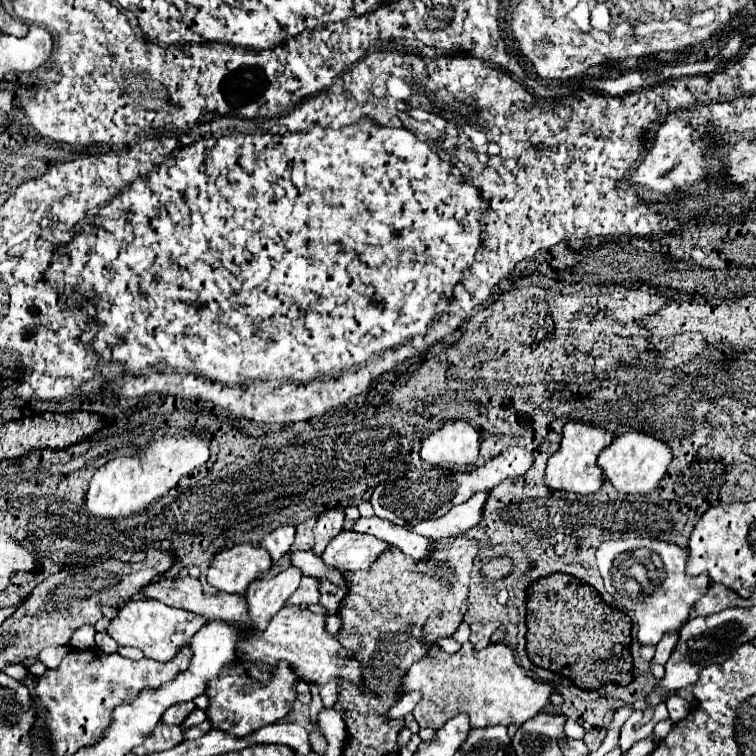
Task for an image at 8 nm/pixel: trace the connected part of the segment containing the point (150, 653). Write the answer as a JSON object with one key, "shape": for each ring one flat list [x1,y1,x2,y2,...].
{"shape":[[131,600,119,608,119,616,111,620,107,632,119,646,135,646,143,650,145,658,169,662,169,658,175,658,183,646,189,646,191,638,197,634,197,630,201,630,205,622,207,620,203,620,199,614,167,606,159,600]]}

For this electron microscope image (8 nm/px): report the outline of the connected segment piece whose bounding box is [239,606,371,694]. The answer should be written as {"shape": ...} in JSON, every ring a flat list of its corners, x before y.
{"shape":[[283,606,279,614,271,618,263,634,253,634,243,642,243,646,239,646,241,658,249,662,263,662,267,666,277,666,281,660,285,660,299,680,325,686,329,680,337,678,359,686,359,690,363,690,365,694,371,694,371,690,363,682,363,664,359,664,349,654,343,654,343,646,339,646,337,636,325,630,325,622,325,614,313,614,307,608,301,610,301,606]]}

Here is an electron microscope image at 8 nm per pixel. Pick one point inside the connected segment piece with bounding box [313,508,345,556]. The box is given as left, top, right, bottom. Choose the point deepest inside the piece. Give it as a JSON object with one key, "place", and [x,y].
{"place":[330,524]}

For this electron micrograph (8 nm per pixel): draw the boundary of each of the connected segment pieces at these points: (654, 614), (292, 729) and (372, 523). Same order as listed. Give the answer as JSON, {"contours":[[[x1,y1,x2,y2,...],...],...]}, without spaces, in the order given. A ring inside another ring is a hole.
{"contours":[[[611,540,603,542,597,550,597,566,605,582,605,590,615,594,617,606,625,606,633,612,639,624,639,644,655,646,663,634,677,632,687,620,691,606,709,588,707,574,691,578,685,574,687,552,679,546,665,544,661,540],[623,594,623,596,619,596],[623,602,623,604,621,604]],[[275,722,267,726,267,742,269,744,287,744,299,754,311,752,311,742,307,728,289,722]],[[359,518,353,526,355,532,365,532,365,534,373,534,379,540,389,542,391,546,397,546,401,552,405,552,407,556,411,556,413,560,421,562,421,560,429,560,431,552,433,552,433,542,429,538,423,538,419,534,409,532,407,528,395,526,387,520,381,518]]]}

